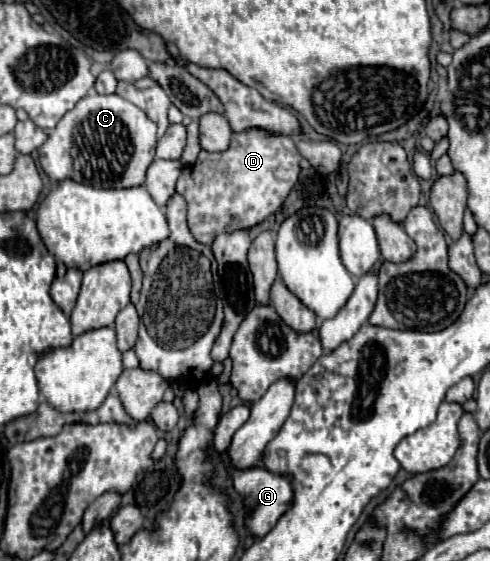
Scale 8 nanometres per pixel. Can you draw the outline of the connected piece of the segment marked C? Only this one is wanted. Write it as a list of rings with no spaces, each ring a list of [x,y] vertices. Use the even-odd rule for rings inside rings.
[[[88,93],[62,117],[48,141],[40,149],[44,173],[60,183],[72,179],[96,189],[126,189],[146,181],[146,171],[154,161],[156,125],[134,103],[120,95]]]

